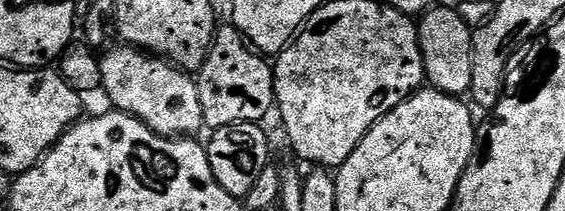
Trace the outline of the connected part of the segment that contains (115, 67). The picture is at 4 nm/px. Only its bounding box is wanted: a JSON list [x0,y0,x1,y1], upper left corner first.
[100,44,204,136]

